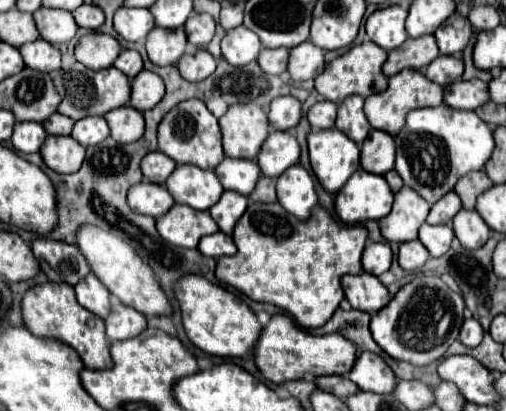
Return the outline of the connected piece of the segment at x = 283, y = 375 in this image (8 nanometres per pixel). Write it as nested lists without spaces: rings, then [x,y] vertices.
[[[278,313],[278,315],[272,315],[268,325],[262,327],[252,359],[268,381],[284,383],[292,379],[302,379],[306,373],[310,373],[312,377],[346,375],[354,365],[354,355],[356,355],[356,347],[350,341],[346,341],[342,335],[338,333],[322,335],[322,337],[310,335],[298,325],[294,325],[294,321],[288,315]]]

